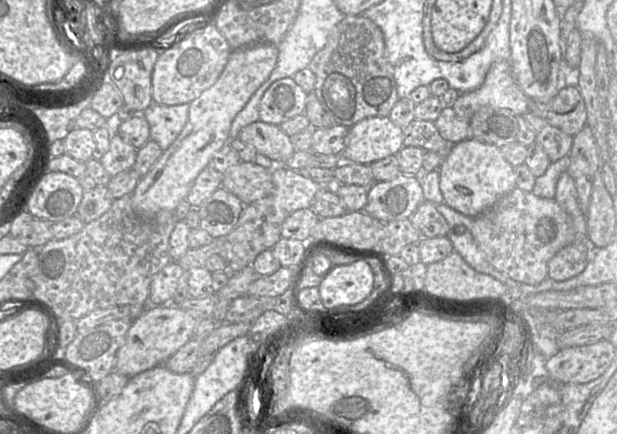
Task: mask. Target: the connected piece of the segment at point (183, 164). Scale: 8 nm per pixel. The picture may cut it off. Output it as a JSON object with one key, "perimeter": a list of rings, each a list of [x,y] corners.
{"perimeter":[[[262,45],[262,46],[256,46],[256,47],[249,47],[249,48],[240,48],[240,49],[235,49],[231,51],[229,60],[224,70],[222,71],[221,75],[217,79],[217,81],[210,88],[205,90],[198,98],[196,98],[189,104],[188,121],[185,124],[182,131],[180,132],[180,134],[178,135],[178,137],[169,146],[169,148],[162,153],[161,157],[155,162],[155,164],[151,167],[151,169],[147,172],[147,174],[142,176],[136,188],[134,189],[133,193],[131,194],[132,208],[137,215],[139,215],[140,217],[151,217],[151,216],[156,215],[159,211],[175,211],[175,209],[180,204],[180,202],[187,198],[187,195],[189,191],[191,190],[193,183],[195,182],[196,178],[201,173],[201,171],[210,164],[213,156],[223,146],[229,143],[230,129],[231,129],[231,125],[234,118],[247,104],[251,96],[256,92],[256,90],[269,78],[270,74],[272,73],[273,69],[276,66],[277,59],[278,59],[278,45]]]}

